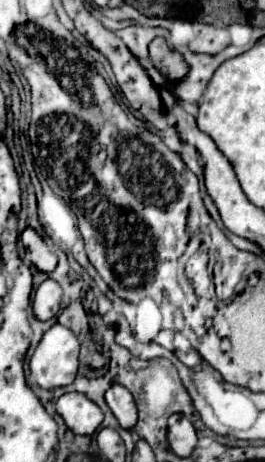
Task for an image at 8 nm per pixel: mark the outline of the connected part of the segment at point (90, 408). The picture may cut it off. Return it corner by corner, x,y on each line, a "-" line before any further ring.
64,393
56,401
56,411
62,415
68,429
78,435
92,435
100,427
104,413
84,393

